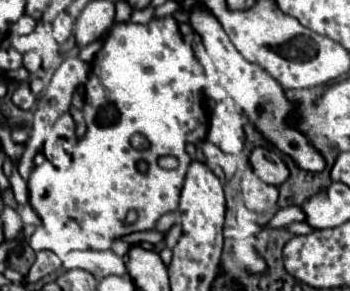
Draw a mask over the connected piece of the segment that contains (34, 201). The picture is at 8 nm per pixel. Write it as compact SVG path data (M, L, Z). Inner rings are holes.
M152 17L150 23L114 23L108 29L108 37L102 49L96 53L90 63L90 77L86 81L84 93L84 119L88 131L82 139L76 137L76 121L74 121L74 137L66 139L59 137L54 128L46 135L42 146L45 159L38 167L34 167L28 189L32 189L30 205L42 219L44 231L38 231L30 239L30 247L34 251L50 249L62 255L68 245L74 245L74 250L106 250L118 237L132 231L154 229L154 223L160 215L178 209L178 197L184 183L184 175L192 157L186 153L188 135L198 131L200 123L206 121L206 103L204 103L204 87L206 73L200 61L194 55L194 49L186 45L180 23L172 17ZM134 133L144 135L150 141L150 147L138 151L130 145L130 137ZM164 155L172 155L180 161L178 169L162 169L158 159ZM144 159L148 163L146 175L136 169L136 163ZM134 209L138 213L138 221L126 225L126 213Z

